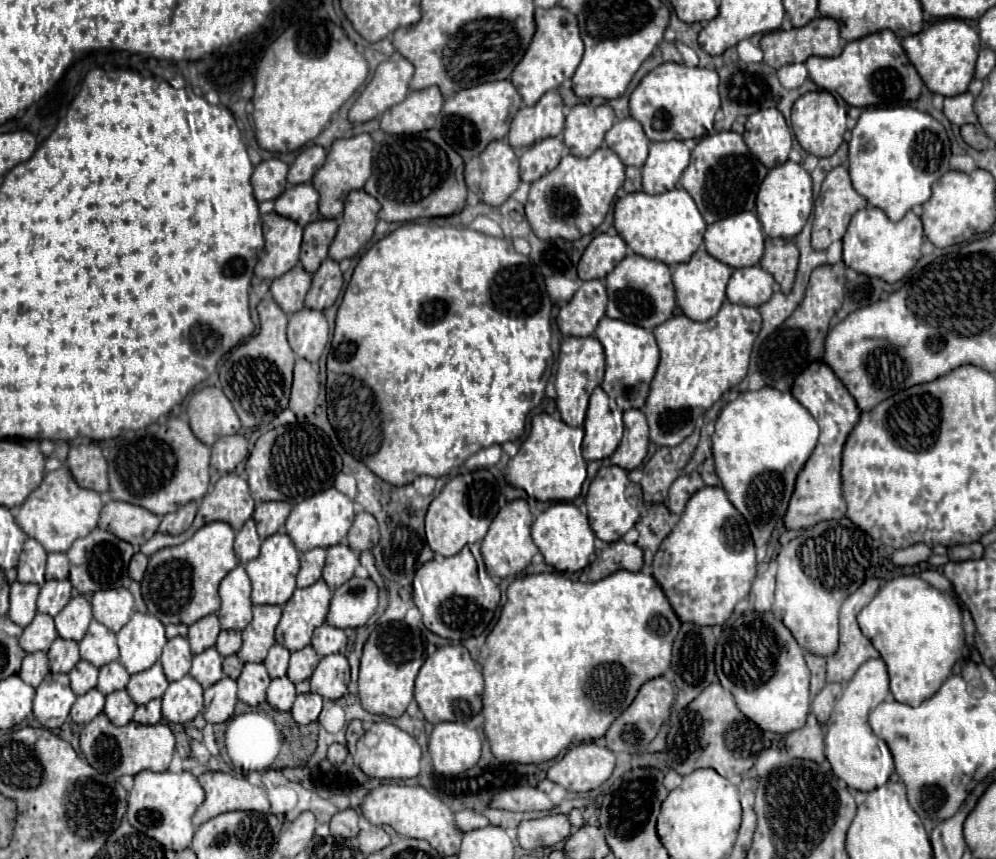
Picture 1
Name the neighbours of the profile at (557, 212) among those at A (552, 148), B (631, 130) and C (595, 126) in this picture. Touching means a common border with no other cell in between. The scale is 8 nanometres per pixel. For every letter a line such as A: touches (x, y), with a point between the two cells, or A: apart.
A: touches (556, 166)
B: touches (615, 153)
C: touches (589, 155)

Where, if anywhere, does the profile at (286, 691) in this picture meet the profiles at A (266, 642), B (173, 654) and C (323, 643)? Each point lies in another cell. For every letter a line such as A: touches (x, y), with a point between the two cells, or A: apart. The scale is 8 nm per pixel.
A: apart
B: apart
C: apart

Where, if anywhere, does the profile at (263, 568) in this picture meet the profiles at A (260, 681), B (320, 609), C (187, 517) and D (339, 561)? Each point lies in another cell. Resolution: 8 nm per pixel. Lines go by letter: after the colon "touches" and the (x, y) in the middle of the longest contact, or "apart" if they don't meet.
A: apart
B: touches (290, 597)
C: apart
D: apart

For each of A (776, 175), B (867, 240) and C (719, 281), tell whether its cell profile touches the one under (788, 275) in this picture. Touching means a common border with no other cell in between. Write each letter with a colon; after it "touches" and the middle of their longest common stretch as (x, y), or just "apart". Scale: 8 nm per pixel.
A: touches (780, 237)
B: apart
C: apart

